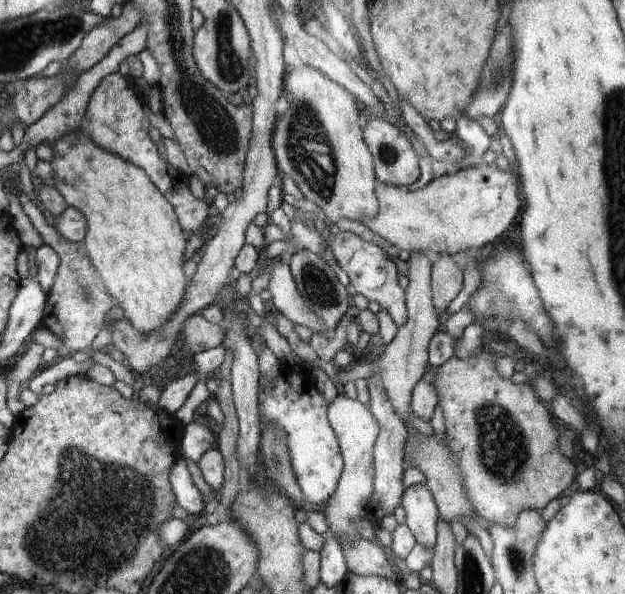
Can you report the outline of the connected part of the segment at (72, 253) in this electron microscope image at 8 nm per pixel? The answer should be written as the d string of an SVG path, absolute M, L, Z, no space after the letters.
M25 193L17 198L28 221L42 236L44 244L55 249L59 255L59 268L54 285L47 295L44 317L41 322L46 329L63 341L63 352L66 354L72 355L77 351L90 352L92 341L103 328L106 313L115 305L114 298L106 291L98 271L90 263L85 246L64 239L49 217L42 214Z

